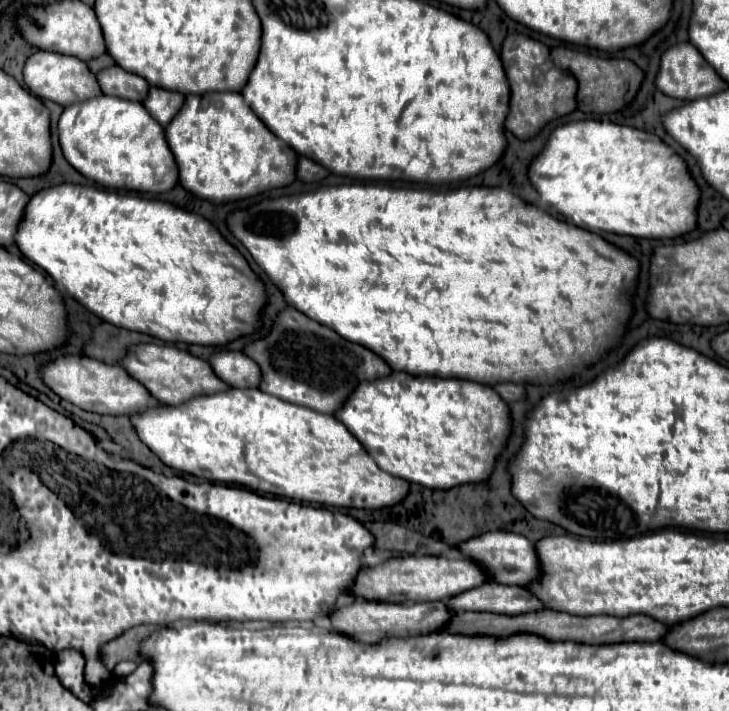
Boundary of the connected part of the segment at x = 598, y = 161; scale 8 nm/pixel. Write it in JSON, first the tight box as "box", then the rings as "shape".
{"box":[530,119,702,239],"shape":[[[588,119],[588,121],[576,121],[576,123],[568,123],[568,125],[558,127],[550,135],[550,141],[544,147],[544,151],[532,161],[532,165],[530,165],[530,181],[538,189],[538,193],[542,195],[542,201],[552,205],[562,215],[570,217],[574,221],[574,225],[590,229],[590,231],[608,231],[608,233],[632,235],[632,237],[644,237],[644,239],[674,239],[674,237],[680,237],[680,235],[686,235],[686,233],[694,231],[696,225],[698,225],[698,205],[700,205],[702,191],[696,185],[696,181],[692,179],[686,161],[670,145],[666,145],[660,137],[656,137],[652,133],[646,133],[646,131],[640,131],[640,129],[634,129],[634,127],[628,127],[628,125],[618,125],[618,123],[612,123],[612,121]]]}

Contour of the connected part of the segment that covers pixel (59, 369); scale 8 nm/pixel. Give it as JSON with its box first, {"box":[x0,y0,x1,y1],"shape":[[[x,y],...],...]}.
{"box":[42,355,162,415],"shape":[[[64,355],[58,357],[52,363],[46,363],[42,369],[42,377],[46,385],[58,393],[62,399],[92,411],[100,415],[138,415],[140,411],[148,411],[152,407],[160,407],[162,401],[154,399],[154,395],[148,393],[148,389],[130,377],[124,367],[120,365],[106,365],[102,361],[90,359],[90,357],[74,357],[74,355]]]}

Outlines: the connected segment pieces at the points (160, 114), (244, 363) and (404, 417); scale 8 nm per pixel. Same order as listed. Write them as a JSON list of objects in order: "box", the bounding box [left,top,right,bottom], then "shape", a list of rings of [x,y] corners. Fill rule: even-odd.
[{"box":[144,87,186,127],"shape":[[[150,87],[150,93],[144,101],[144,107],[162,127],[166,127],[176,117],[176,113],[184,105],[184,101],[186,101],[186,97],[182,93],[166,91],[160,87]]]},{"box":[210,351,262,389],"shape":[[[222,351],[210,357],[214,373],[238,389],[258,389],[262,381],[262,371],[254,359],[238,351]]]},{"box":[336,373,512,489],"shape":[[[392,373],[388,379],[378,379],[376,383],[360,383],[348,403],[336,413],[336,419],[356,435],[380,469],[430,489],[452,489],[462,483],[488,481],[498,455],[512,435],[510,407],[492,387],[464,379],[414,377],[408,373]]]}]

